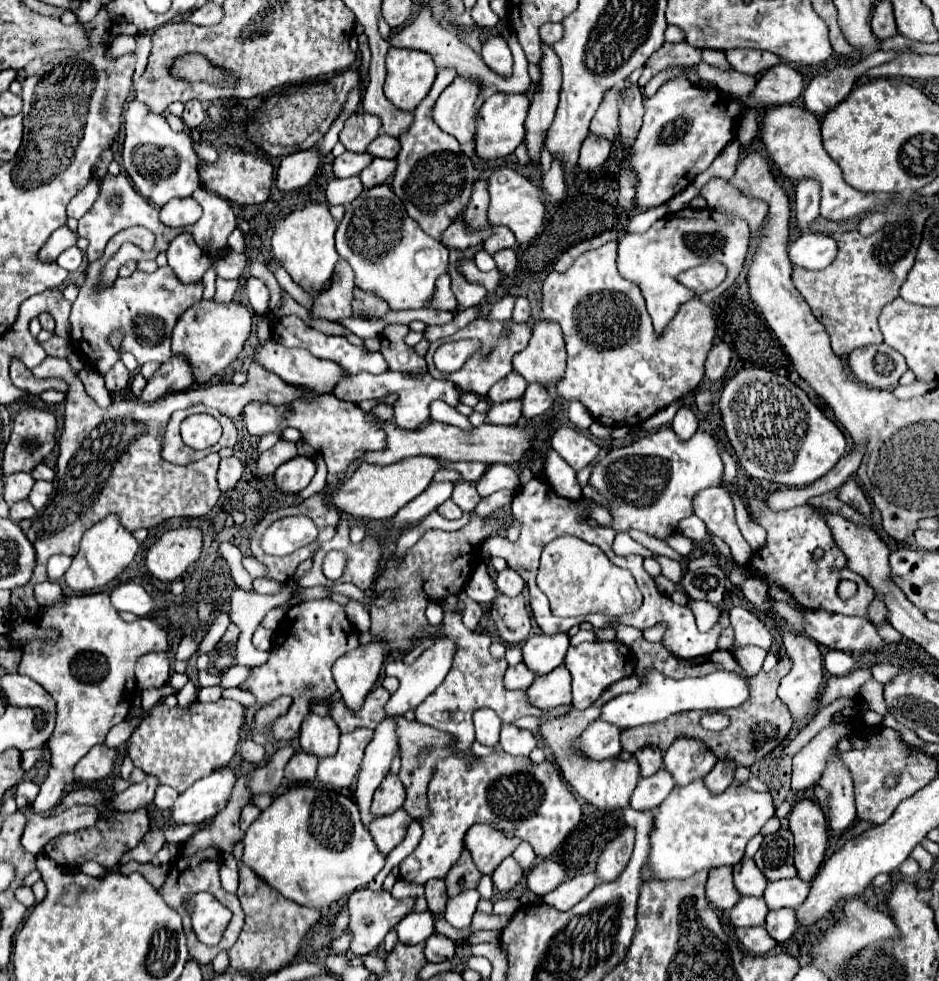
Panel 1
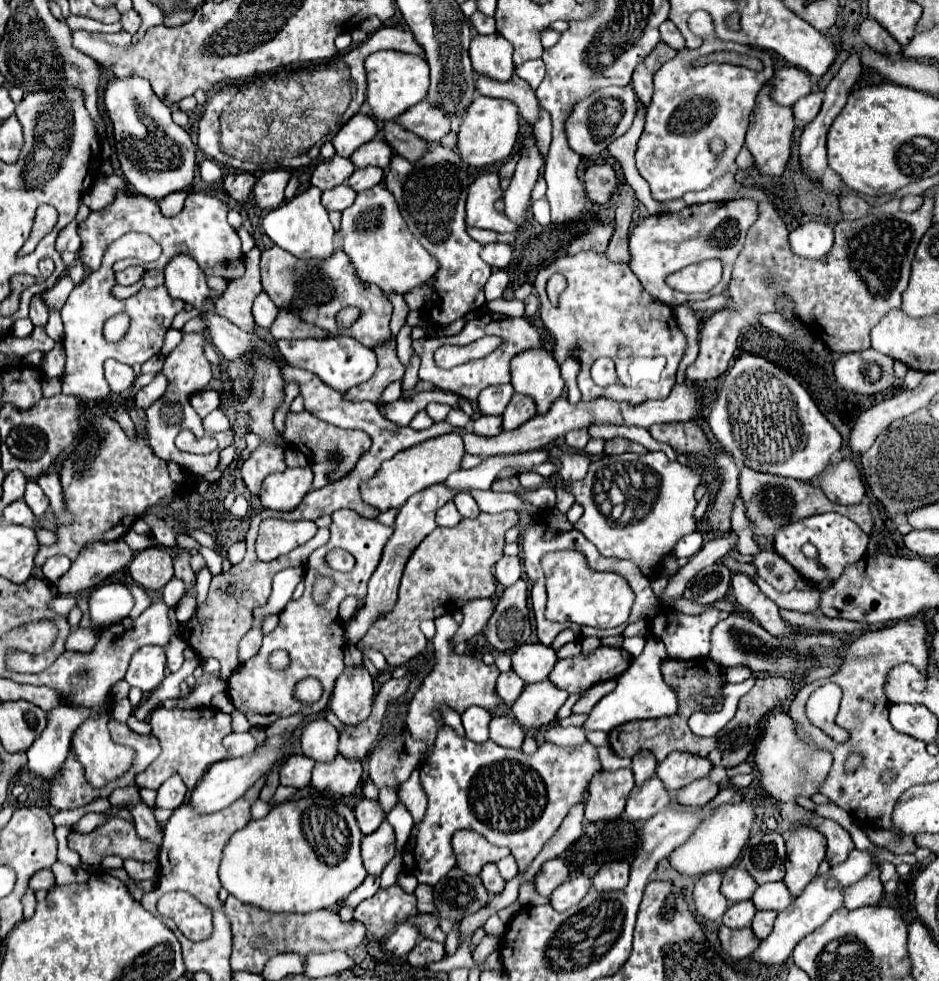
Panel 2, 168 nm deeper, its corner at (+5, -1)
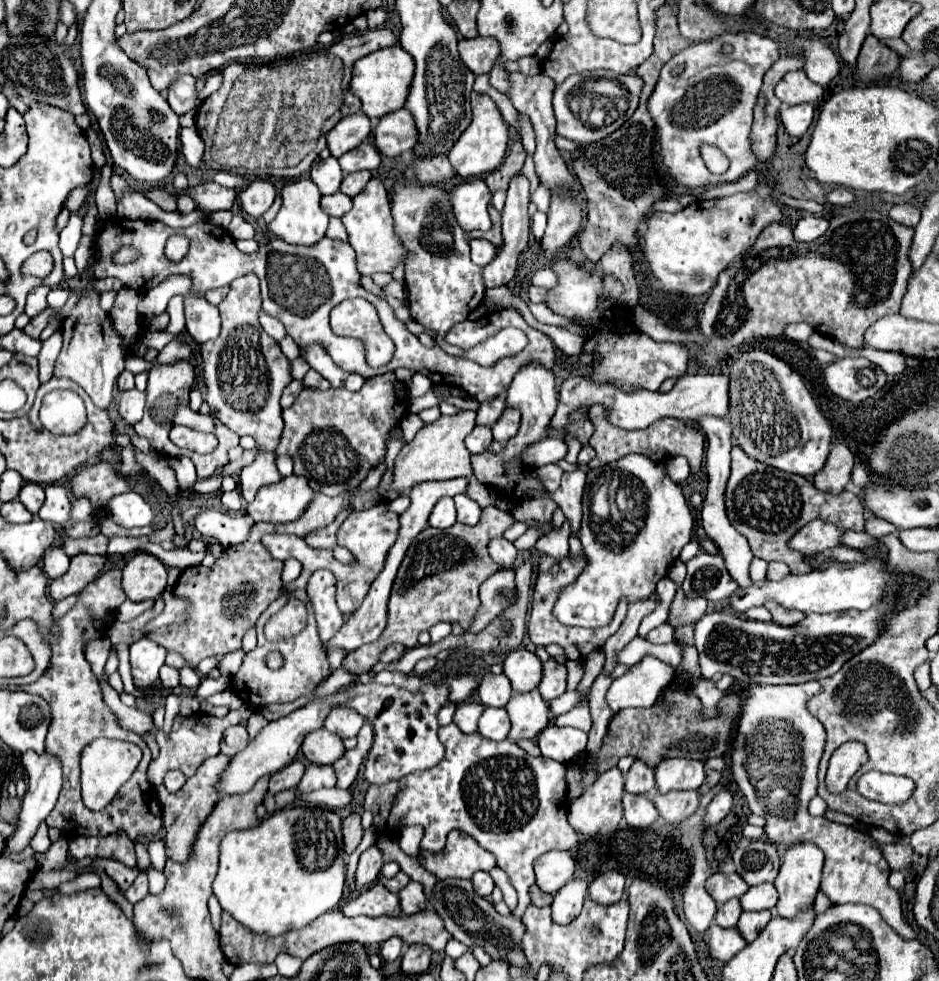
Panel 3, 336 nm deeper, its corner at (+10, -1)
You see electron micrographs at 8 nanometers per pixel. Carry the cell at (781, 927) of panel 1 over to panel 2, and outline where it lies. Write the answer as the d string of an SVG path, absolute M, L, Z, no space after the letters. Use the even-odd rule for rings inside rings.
M759 910L759 912L755 914L755 918L753 918L753 924L751 924L753 934L755 934L759 940L767 938L767 934L771 932L771 926L773 926L775 918L777 918L777 912L773 912L773 910Z

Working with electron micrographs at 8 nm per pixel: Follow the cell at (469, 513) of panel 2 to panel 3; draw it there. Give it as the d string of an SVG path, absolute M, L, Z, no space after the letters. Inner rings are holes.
M458 494L458 496L454 496L454 502L456 502L456 510L458 510L458 522L474 526L480 520L482 510L472 498Z

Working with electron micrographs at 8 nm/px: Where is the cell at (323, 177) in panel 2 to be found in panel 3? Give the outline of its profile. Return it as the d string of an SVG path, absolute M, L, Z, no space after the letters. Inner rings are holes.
M330 156L328 160L318 160L310 168L310 180L318 186L318 190L322 194L338 192L338 188L342 184L342 178L344 178L342 168L340 168L340 164L334 156Z

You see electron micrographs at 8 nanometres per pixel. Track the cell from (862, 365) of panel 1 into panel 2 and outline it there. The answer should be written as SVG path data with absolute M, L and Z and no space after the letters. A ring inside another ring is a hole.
M873 348L863 352L843 354L833 368L837 384L853 394L871 396L887 390L893 376L893 360L875 352Z

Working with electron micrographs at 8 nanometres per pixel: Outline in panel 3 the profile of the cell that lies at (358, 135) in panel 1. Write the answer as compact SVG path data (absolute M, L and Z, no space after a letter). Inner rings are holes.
M362 112L342 118L328 134L328 150L334 158L340 158L342 154L350 152L352 148L360 146L370 136L370 118Z

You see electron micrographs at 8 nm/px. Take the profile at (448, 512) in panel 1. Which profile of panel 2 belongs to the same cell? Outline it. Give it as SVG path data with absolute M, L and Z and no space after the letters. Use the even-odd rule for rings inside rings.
M447 502L443 508L439 508L437 512L437 524L439 526L445 526L445 528L453 528L457 522L461 522L461 514L457 512L455 504L453 502Z

